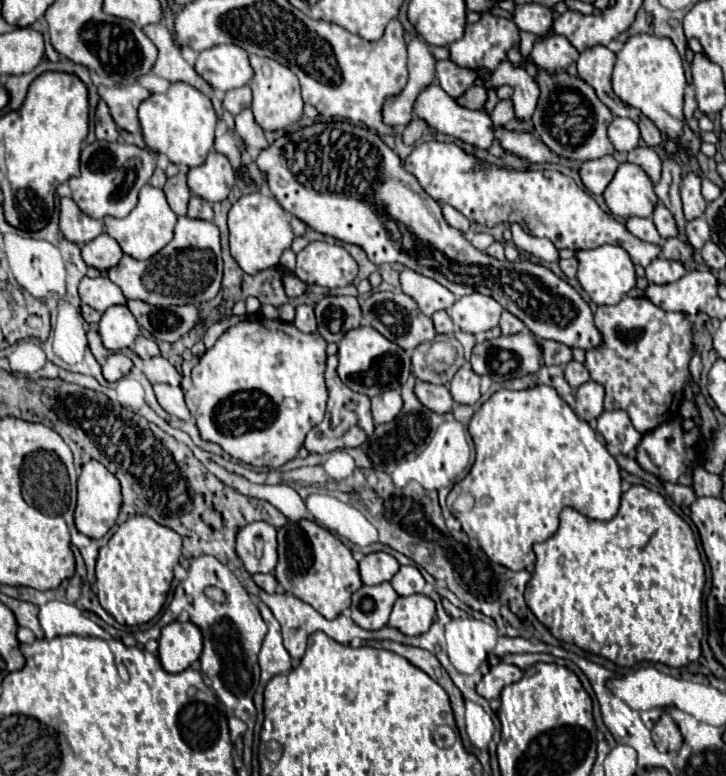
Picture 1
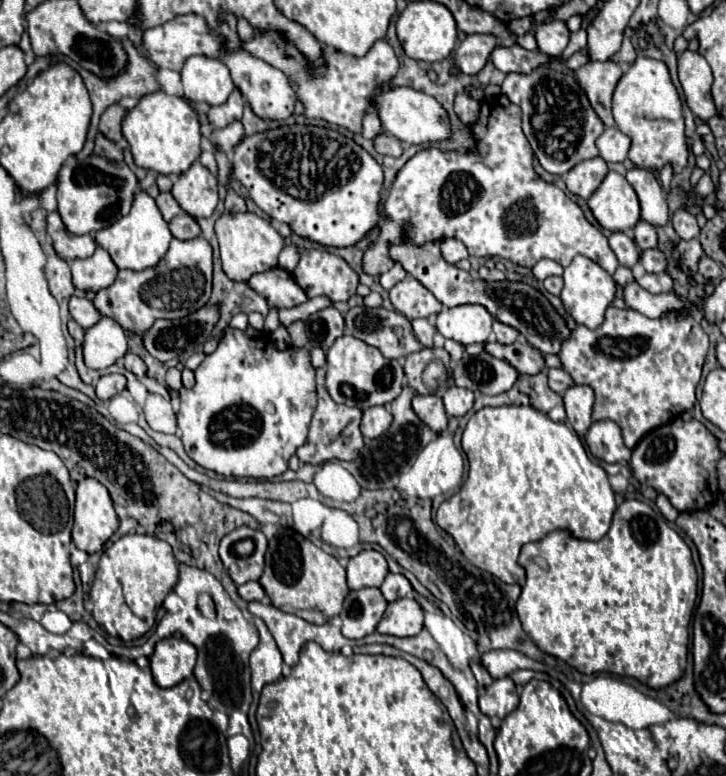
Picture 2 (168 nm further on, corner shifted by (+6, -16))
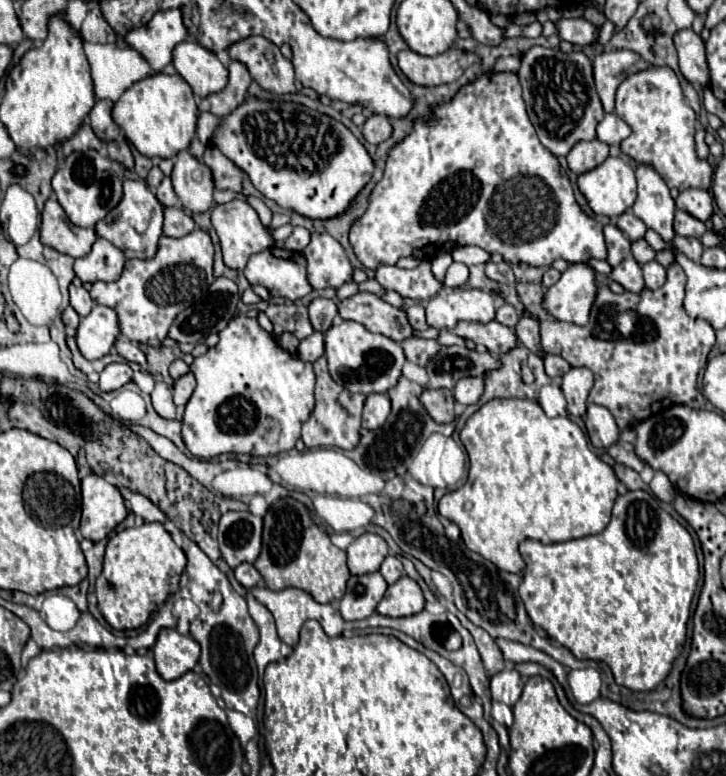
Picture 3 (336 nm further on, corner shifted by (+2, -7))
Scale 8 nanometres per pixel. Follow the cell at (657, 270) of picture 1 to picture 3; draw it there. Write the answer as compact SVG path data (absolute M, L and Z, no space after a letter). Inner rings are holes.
M649 261L641 265L643 271L643 281L647 289L659 289L665 283L665 267L659 265L657 261Z

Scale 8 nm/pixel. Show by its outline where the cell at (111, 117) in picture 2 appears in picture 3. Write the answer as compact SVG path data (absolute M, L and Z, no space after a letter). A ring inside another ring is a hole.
M103 99L103 101L97 101L95 107L91 109L89 113L89 119L91 119L91 127L95 131L95 135L103 141L103 143L111 143L119 137L121 129L115 125L113 117L111 117L111 109L113 109L113 103L109 99Z

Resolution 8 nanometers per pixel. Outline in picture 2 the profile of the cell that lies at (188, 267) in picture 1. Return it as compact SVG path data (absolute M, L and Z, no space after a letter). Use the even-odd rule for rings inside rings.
M197 236L193 240L171 240L167 254L155 268L143 272L119 270L111 288L97 292L95 308L133 334L143 334L157 318L183 318L197 312L211 296L211 244Z

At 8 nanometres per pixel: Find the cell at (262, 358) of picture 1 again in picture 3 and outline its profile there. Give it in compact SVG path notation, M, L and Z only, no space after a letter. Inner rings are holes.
M237 315L227 323L227 327L219 333L219 343L191 363L191 373L195 375L197 387L185 407L183 435L187 449L201 459L211 459L223 453L267 457L291 451L301 437L301 427L309 419L315 405L313 365L281 349L279 343L273 341L269 333L257 323L257 319L247 315Z

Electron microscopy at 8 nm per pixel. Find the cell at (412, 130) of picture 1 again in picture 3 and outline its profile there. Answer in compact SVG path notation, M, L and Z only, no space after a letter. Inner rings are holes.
M369 115L365 125L363 125L363 137L377 145L381 141L385 141L391 135L391 123L385 115Z

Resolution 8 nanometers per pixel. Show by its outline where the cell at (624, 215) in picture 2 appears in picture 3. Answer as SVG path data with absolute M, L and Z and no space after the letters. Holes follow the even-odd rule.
M607 157L595 169L577 175L577 187L597 215L615 217L635 203L635 171L619 157Z

